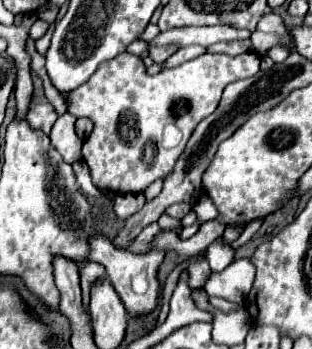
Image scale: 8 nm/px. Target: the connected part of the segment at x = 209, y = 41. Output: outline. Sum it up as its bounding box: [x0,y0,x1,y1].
[151,25,249,47]

